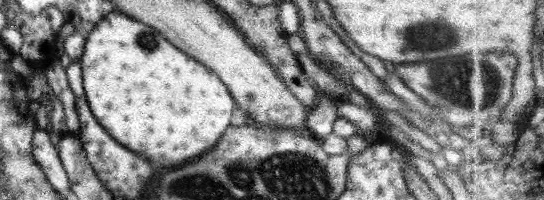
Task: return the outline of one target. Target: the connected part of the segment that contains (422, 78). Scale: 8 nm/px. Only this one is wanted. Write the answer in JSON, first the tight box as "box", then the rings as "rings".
{"box":[393,51,518,143],"rings":[[[509,51],[455,55],[436,61],[393,64],[393,73],[430,107],[441,112],[451,130],[470,143],[488,143],[492,129],[512,97],[518,59]]]}

